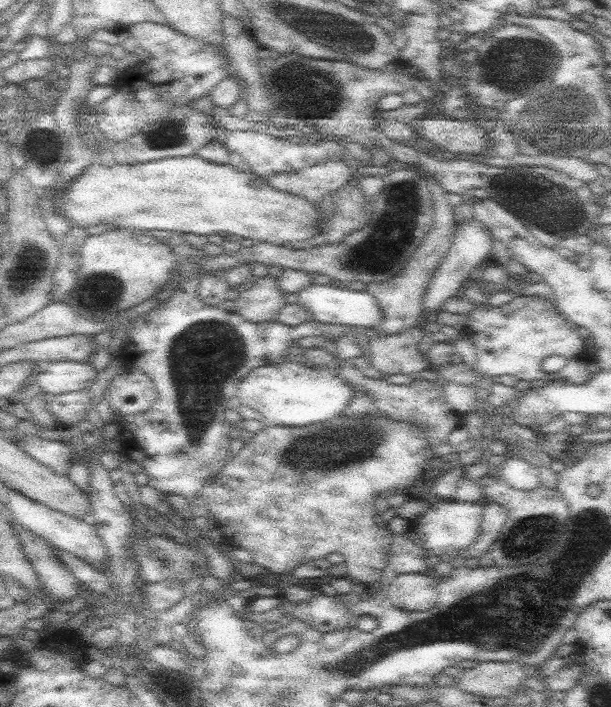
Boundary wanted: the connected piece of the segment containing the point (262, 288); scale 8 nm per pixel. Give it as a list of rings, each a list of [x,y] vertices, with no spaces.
[[[271,275],[256,279],[256,284],[244,292],[232,295],[236,313],[256,324],[277,320],[287,305],[286,292],[280,289],[277,278]]]

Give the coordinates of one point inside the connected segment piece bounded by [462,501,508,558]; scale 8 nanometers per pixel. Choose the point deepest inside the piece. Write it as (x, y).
(494, 517)

